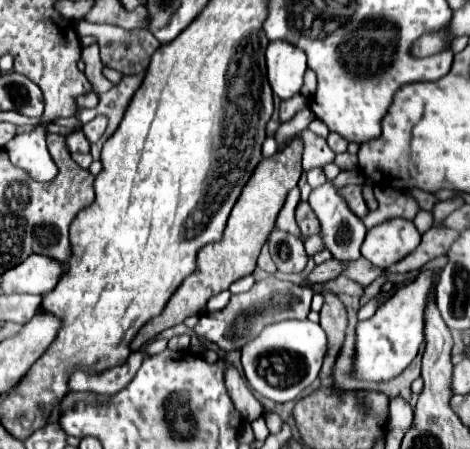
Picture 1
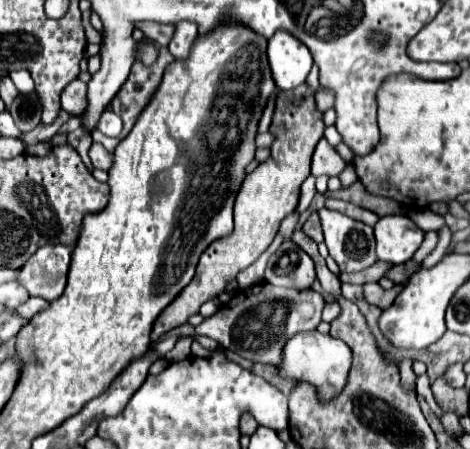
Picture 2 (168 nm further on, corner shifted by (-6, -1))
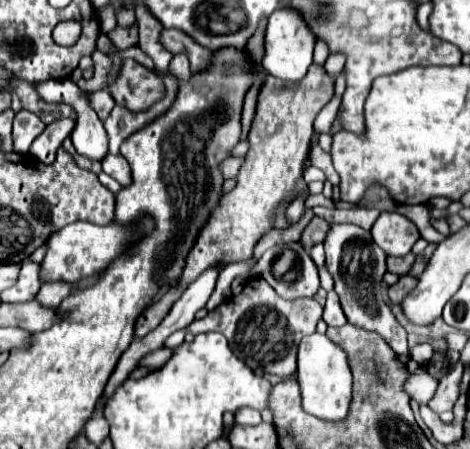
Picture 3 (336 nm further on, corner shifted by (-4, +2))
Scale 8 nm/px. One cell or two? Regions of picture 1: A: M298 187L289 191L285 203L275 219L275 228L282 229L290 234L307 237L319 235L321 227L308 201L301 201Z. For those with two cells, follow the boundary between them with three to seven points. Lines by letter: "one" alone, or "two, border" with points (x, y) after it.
A: two, border (300, 200), (296, 204), (294, 218), (301, 235)

